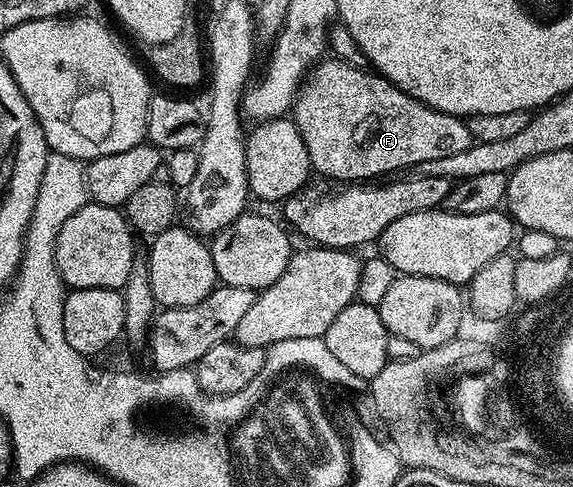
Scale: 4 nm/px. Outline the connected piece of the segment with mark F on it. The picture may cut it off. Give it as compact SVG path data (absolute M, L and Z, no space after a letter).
M333 56L319 62L303 81L298 95L294 98L292 117L308 148L313 173L335 178L338 184L362 184L367 180L393 175L395 172L406 172L409 171L406 170L409 166L410 169L417 168L428 160L441 160L443 156L464 152L464 148L472 145L463 119L455 114L440 112L408 96L377 72L361 70Z

